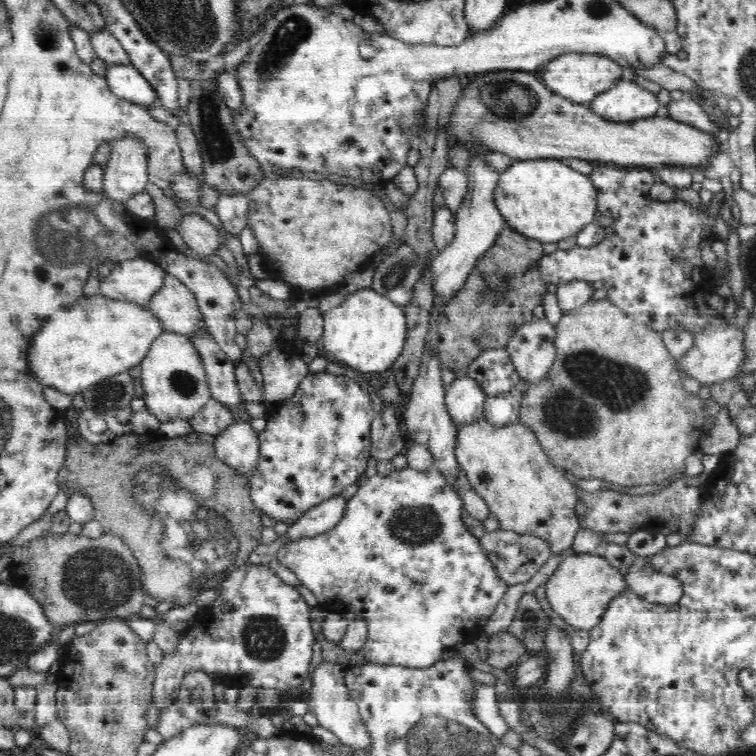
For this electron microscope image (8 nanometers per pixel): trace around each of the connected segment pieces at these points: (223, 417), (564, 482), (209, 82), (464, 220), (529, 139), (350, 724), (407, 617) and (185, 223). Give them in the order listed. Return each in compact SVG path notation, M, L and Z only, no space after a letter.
M211 398L211 400L208 400L206 405L197 412L193 419L188 419L187 422L192 426L195 432L215 437L222 433L224 429L235 424L236 419L232 410L218 403L218 400Z
M482 416L471 424L459 426L455 456L471 487L490 506L490 514L499 521L500 529L541 538L549 544L552 556L558 556L571 547L573 538L582 528L574 514L574 508L579 504L578 496L574 495L570 481L552 463L530 428L521 423L495 426Z
M169 55L172 70L176 76L190 82L190 98L187 105L185 120L191 126L199 144L199 152L202 160L202 180L212 185L219 195L224 193L248 194L255 186L258 186L265 176L256 158L252 157L248 147L243 146L242 138L234 128L231 118L231 110L224 103L216 88L216 76L218 71L212 70L206 61L194 61L186 55Z
M484 155L483 162L480 162L476 156L472 156L468 166L466 198L459 205L458 212L455 214L455 237L448 244L448 248L433 258L429 268L429 278L432 281L435 298L446 296L450 301L467 279L478 259L484 256L502 229L506 227L506 219L502 218L502 213L498 212L498 207L494 202L494 191L500 178L501 173L484 162Z
M490 71L468 78L468 84L462 87L449 116L447 134L453 144L468 146L471 141L478 141L486 144L486 148L490 148L491 151L506 154L513 161L580 158L588 162L614 162L615 166L648 166L651 171L666 166L704 166L714 158L713 150L719 147L716 135L702 129L696 130L693 126L671 119L664 113L634 122L609 122L594 114L588 104L576 104L554 94L546 88L537 73L528 71Z
M322 662L314 674L312 674L312 700L309 706L316 714L318 724L332 731L339 742L358 750L367 750L369 736L367 736L366 725L362 722L359 710L354 699L350 700L350 689L345 685L344 669L338 664Z
M406 467L395 470L386 476L380 476L376 473L374 476L368 477L366 482L358 487L356 494L346 504L344 516L330 530L321 532L316 536L300 537L298 540L287 541L286 544L279 546L277 559L280 564L284 564L286 568L296 574L302 585L313 592L316 601L322 605L322 609L344 615L346 613L360 614L360 618L367 622L368 645L367 649L364 649L365 660L372 663L382 663L382 666L426 668L440 660L442 648L448 648L456 642L478 642L482 638L484 626L490 620L496 605L502 600L509 587L508 583L500 578L494 564L490 562L478 544L478 540L460 522L462 502L465 502L464 498L457 493L452 483L446 480L441 472L432 468L420 471Z
M198 215L183 216L175 226L179 234L199 257L208 258L216 255L215 251L220 246L220 235L209 220L199 218Z

